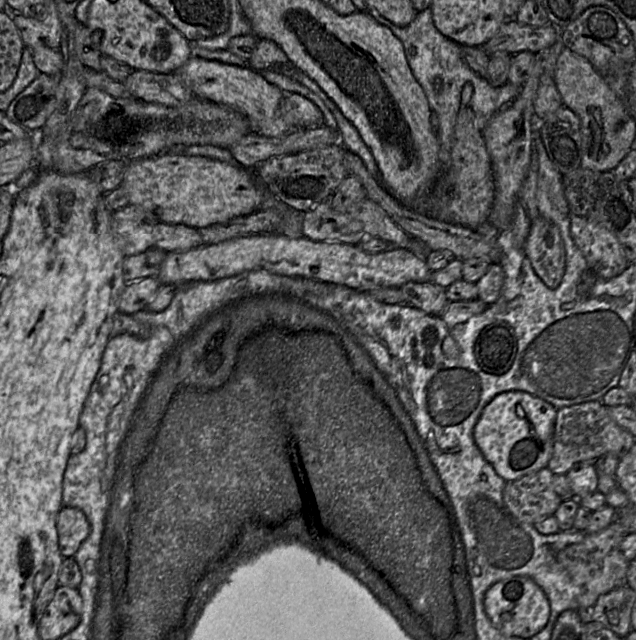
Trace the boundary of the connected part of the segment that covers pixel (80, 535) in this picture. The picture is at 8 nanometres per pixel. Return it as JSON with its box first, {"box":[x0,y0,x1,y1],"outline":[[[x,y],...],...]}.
{"box":[57,507,90,558],"outline":[[[62,507],[57,516],[59,549],[64,558],[73,557],[90,532],[84,512],[74,507]]]}

